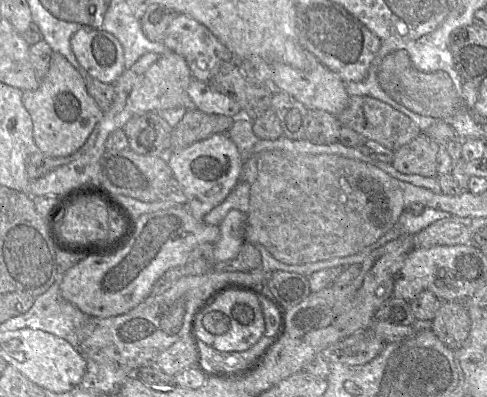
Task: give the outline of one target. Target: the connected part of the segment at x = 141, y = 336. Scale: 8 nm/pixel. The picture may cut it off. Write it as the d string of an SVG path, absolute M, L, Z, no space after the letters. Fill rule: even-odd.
M257 268L250 271L208 271L201 275L181 276L165 292L151 296L128 312L109 318L89 317L78 330L79 353L106 366L117 366L129 374L154 364L157 357L181 338L194 335L196 310L200 303L220 284L236 281L256 286L270 272Z

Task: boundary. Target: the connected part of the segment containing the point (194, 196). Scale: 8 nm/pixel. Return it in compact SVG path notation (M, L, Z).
M226 133L213 134L184 149L173 151L167 164L187 199L187 209L199 221L220 205L242 180L241 155Z

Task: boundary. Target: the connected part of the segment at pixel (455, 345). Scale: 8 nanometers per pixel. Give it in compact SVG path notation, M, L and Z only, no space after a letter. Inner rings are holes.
M443 301L431 323L437 338L452 350L460 349L469 336L471 321L463 301Z

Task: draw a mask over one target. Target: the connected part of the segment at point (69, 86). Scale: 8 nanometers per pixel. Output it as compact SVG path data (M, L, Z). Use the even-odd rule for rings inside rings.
M55 52L39 87L33 91L23 91L22 103L32 119L33 139L38 150L44 155L60 158L73 154L84 145L95 125L102 119L103 111L86 90L86 76L88 75L82 75L76 70L64 56Z

